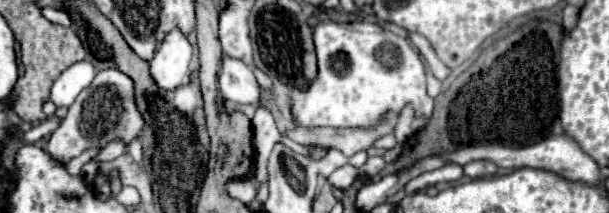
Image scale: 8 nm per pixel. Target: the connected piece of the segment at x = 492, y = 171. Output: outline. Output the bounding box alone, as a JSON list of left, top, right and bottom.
[464,161,498,179]

